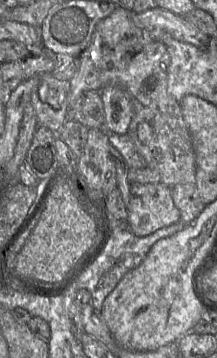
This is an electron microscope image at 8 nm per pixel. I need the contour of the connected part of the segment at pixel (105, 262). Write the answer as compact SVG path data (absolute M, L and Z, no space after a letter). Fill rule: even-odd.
M179 220L145 237L134 235L129 228L114 229L104 250L96 260L79 275L71 288L75 290L87 289L91 293L92 307L97 311L101 311L106 297L129 271L135 269L142 263L151 247L160 239L170 237L181 231L186 225L187 224Z

